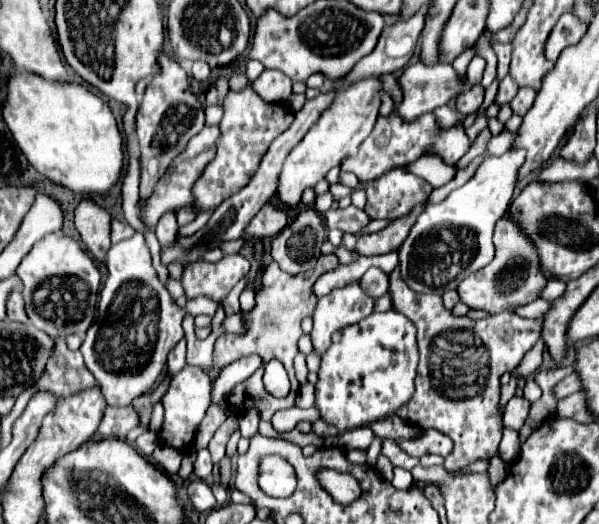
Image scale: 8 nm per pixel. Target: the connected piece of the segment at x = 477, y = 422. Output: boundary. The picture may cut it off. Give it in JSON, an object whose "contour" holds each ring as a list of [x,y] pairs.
{"contour":[[[399,267],[389,275],[389,291],[393,295],[393,309],[415,323],[421,353],[415,395],[397,411],[397,415],[421,429],[433,427],[453,441],[453,451],[443,463],[449,471],[459,471],[477,459],[491,459],[497,453],[503,435],[499,379],[505,371],[513,371],[523,355],[537,343],[541,321],[523,319],[513,311],[489,315],[479,321],[455,317],[445,309],[439,295],[413,293],[405,281],[401,281]]]}

